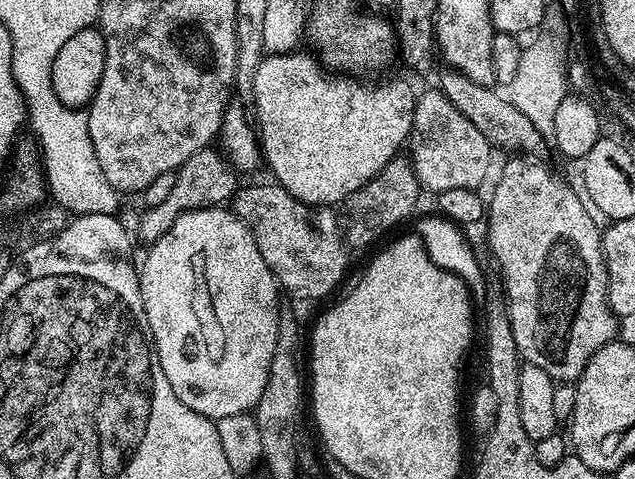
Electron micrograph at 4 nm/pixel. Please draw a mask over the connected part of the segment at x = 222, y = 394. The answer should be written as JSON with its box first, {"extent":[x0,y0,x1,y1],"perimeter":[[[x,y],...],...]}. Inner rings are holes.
{"extent":[138,206,280,421],"perimeter":[[[225,206],[202,207],[198,211],[185,211],[172,225],[172,229],[168,229],[168,233],[164,233],[164,237],[149,244],[147,251],[150,252],[147,253],[146,260],[140,263],[138,284],[144,301],[144,313],[148,317],[152,346],[158,355],[160,369],[164,369],[164,377],[168,377],[168,385],[172,385],[172,393],[176,393],[176,397],[180,401],[184,401],[184,405],[188,405],[188,409],[215,421],[224,417],[253,412],[264,393],[264,385],[268,385],[272,357],[278,349],[278,324],[280,322],[278,280],[268,269],[264,257],[260,257],[260,249],[254,240],[253,231],[244,225],[244,221],[238,218],[233,210],[227,209]]]}

